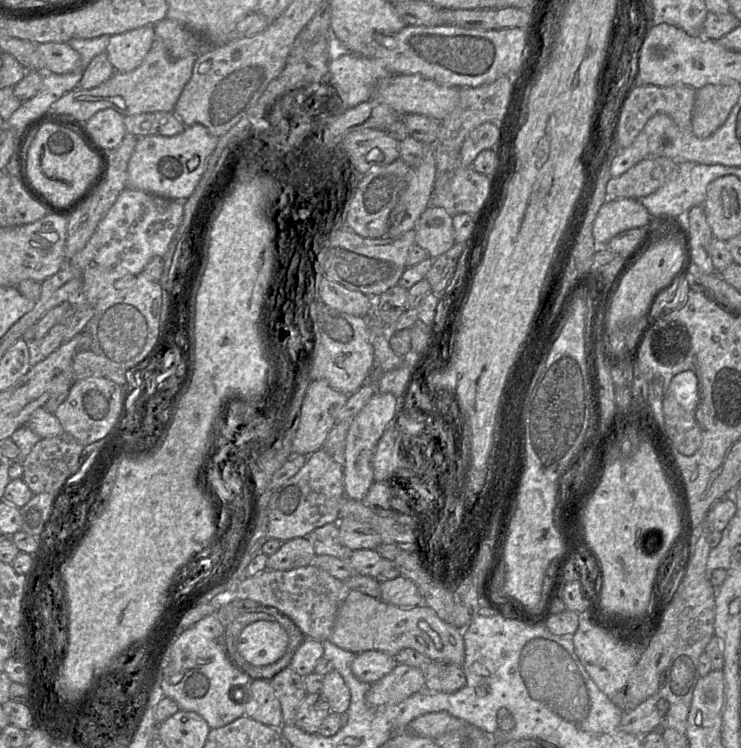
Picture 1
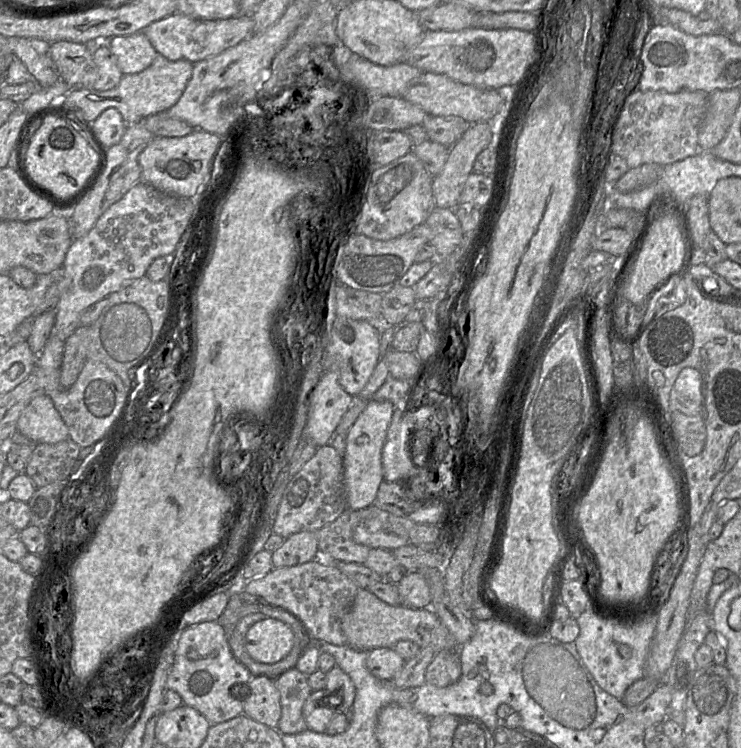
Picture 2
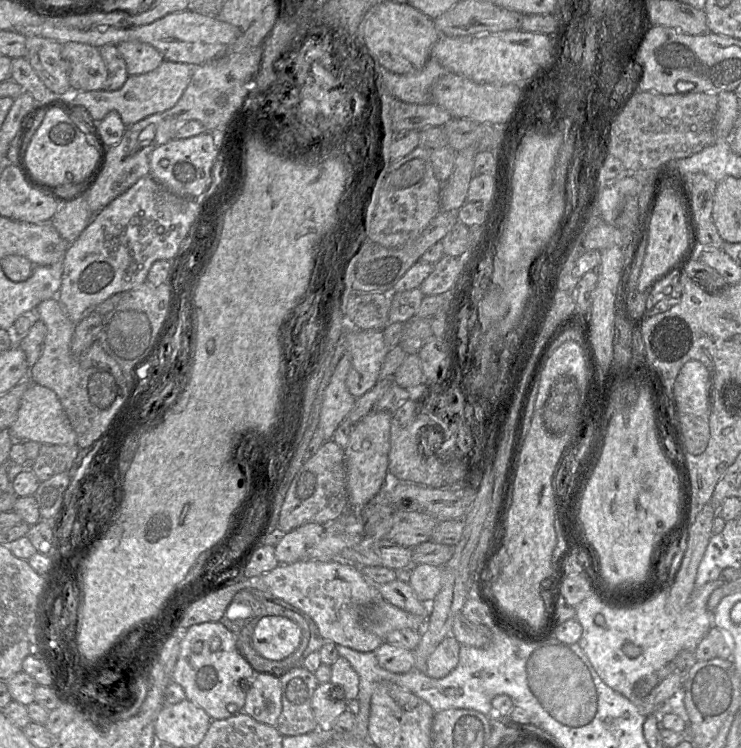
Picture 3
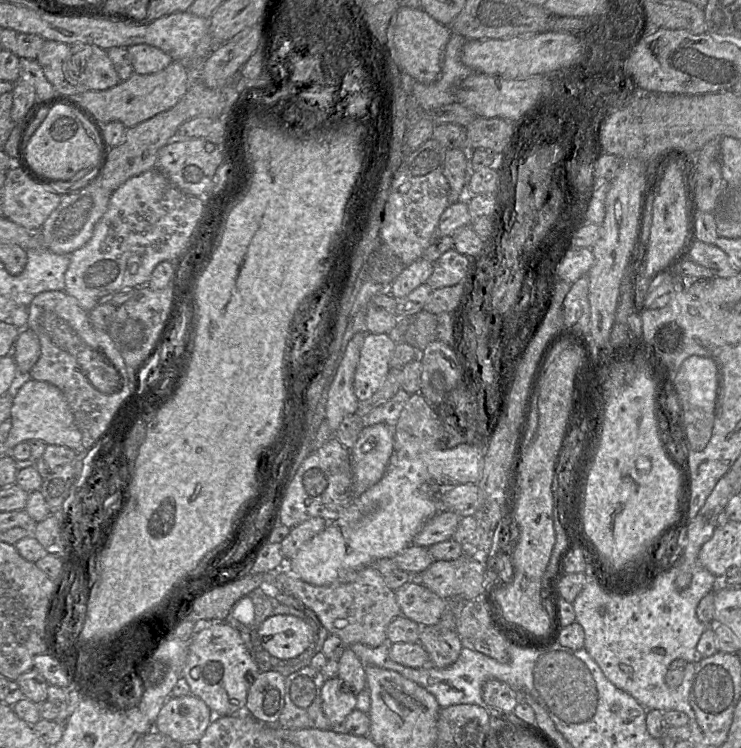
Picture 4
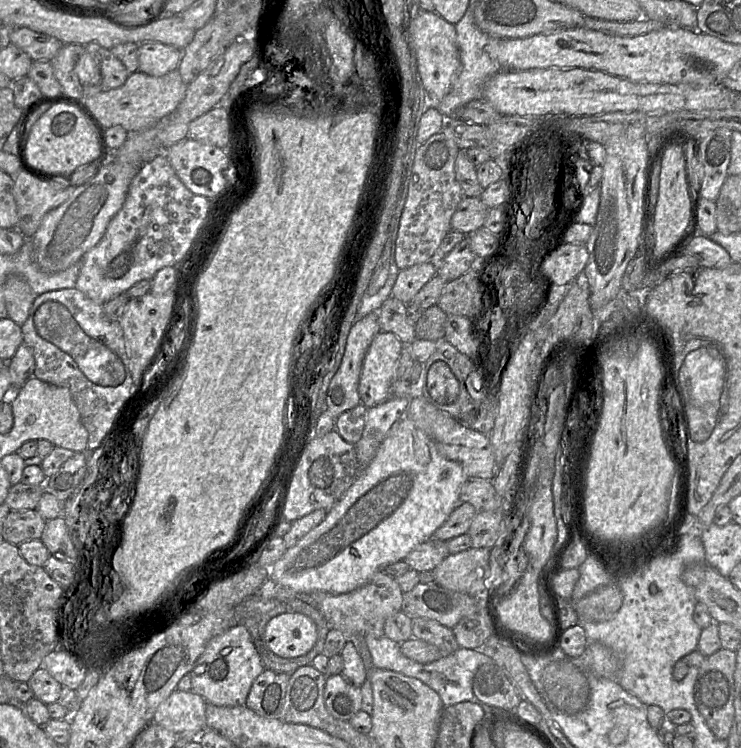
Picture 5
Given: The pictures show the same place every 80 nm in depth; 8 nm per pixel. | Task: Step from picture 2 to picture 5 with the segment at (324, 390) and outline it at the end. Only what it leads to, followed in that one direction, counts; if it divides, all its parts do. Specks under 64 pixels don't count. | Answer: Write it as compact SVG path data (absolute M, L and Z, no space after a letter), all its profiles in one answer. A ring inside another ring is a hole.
M378 312L368 314L352 326L341 365L326 396L327 410L334 417L361 403L358 385L362 363L373 338L380 331Z

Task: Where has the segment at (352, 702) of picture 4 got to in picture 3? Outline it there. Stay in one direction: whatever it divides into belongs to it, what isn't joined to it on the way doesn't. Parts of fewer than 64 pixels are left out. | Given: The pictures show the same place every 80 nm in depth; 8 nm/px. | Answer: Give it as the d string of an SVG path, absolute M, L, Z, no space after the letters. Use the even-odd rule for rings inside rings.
M331 682L319 684L312 697L312 710L318 729L323 732L333 732L336 719L348 709L348 702L333 700L331 695L334 685Z

